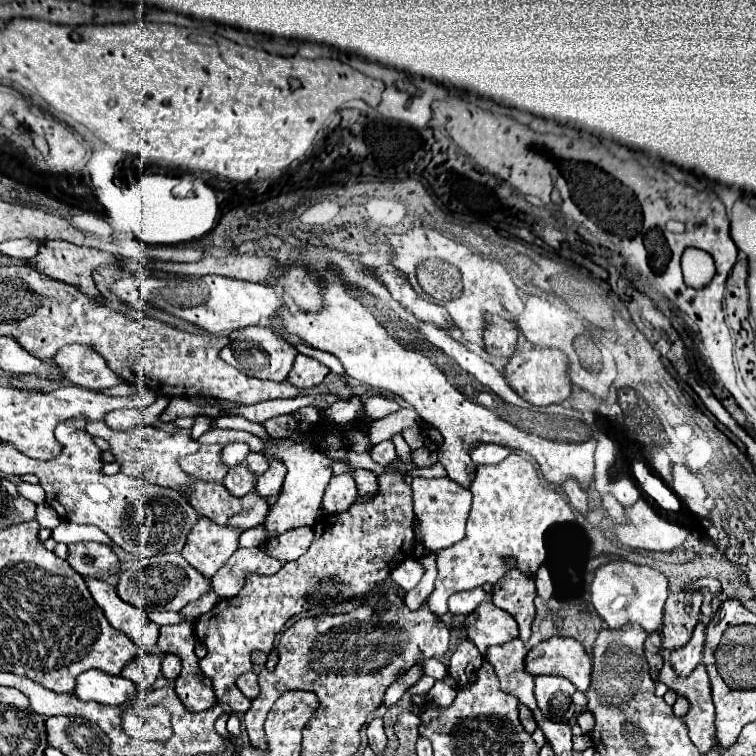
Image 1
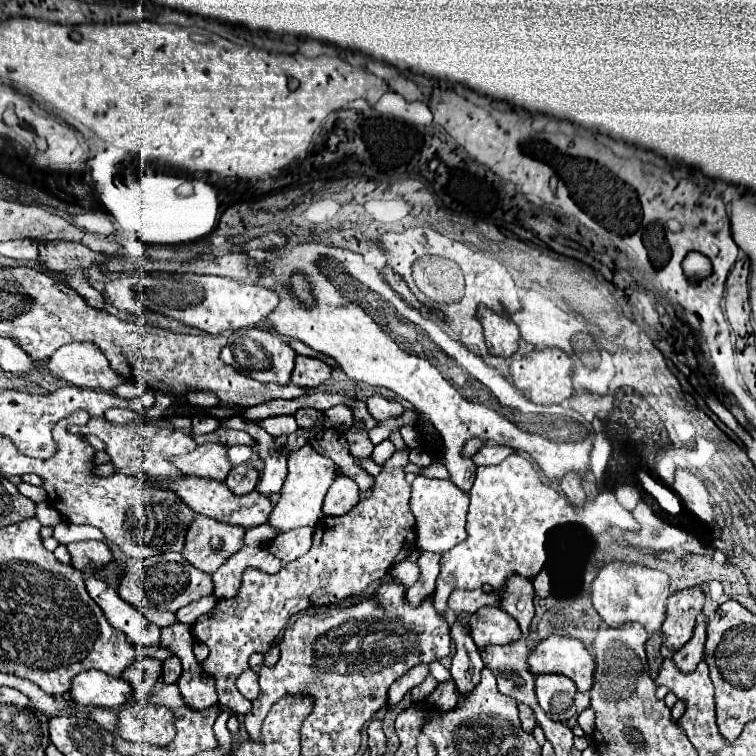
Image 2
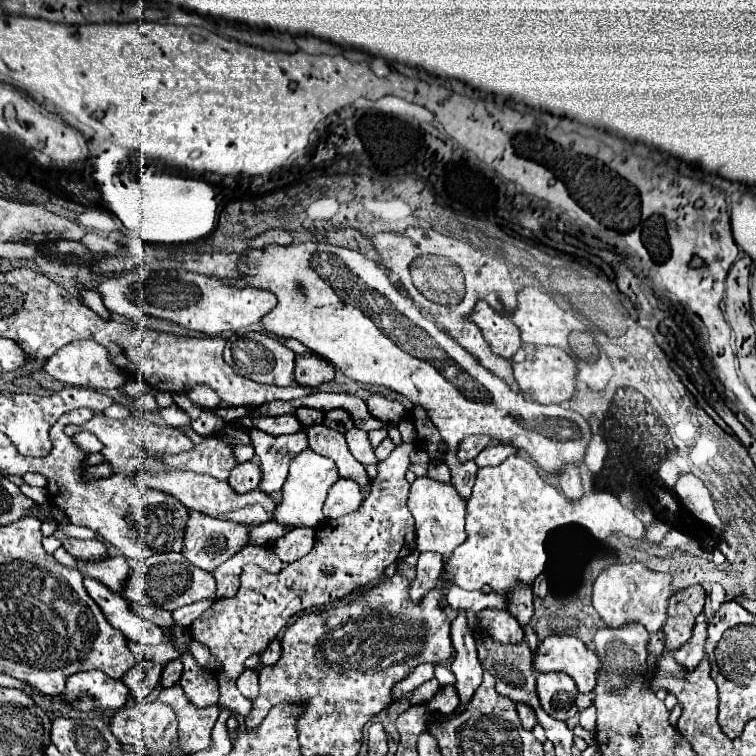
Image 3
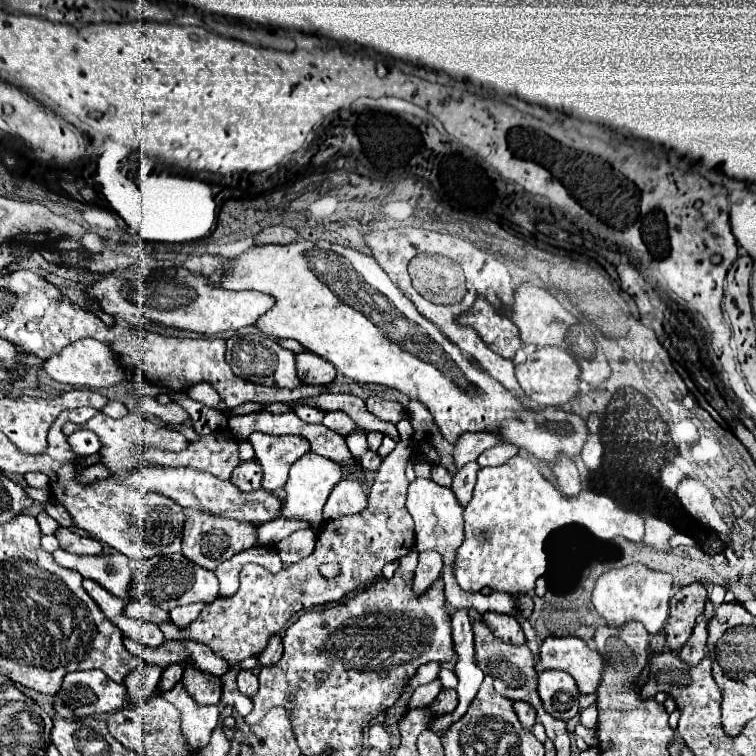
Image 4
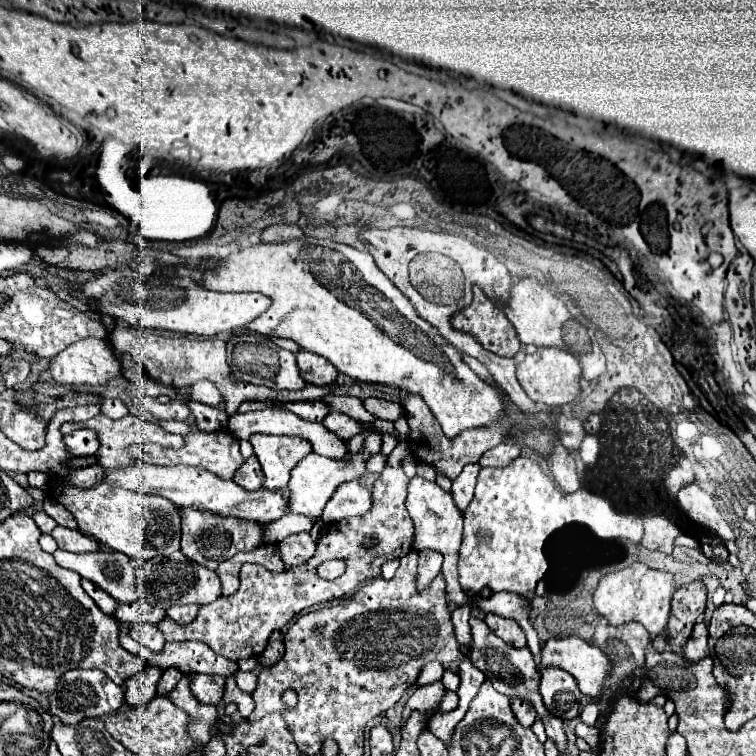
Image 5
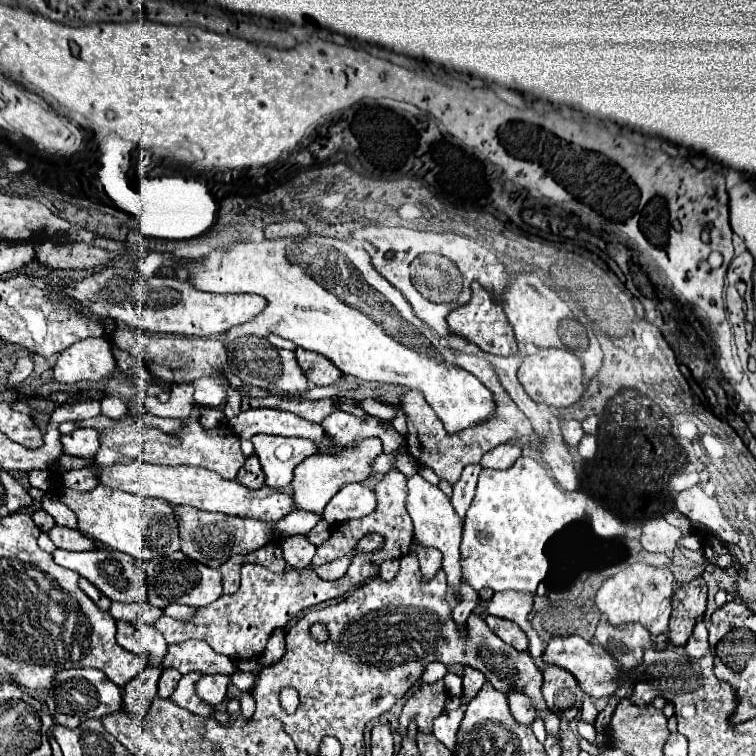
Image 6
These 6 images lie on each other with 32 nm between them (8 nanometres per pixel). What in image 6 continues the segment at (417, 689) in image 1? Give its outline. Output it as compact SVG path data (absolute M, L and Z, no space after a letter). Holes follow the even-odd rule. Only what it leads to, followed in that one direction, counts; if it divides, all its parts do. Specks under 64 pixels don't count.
M438 680L434 684L422 684L414 696L410 696L404 704L404 712L400 714L400 728L398 732L406 736L410 720L416 722L418 732L432 734L432 722L436 716L444 712L444 704L448 700L448 692L444 686L444 680Z

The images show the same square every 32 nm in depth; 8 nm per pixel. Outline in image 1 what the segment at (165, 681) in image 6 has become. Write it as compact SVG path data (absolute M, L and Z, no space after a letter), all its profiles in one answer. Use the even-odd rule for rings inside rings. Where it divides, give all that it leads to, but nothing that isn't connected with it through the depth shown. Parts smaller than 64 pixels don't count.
M176 654L164 656L164 660L162 660L162 674L164 674L166 680L174 682L178 678L180 670L182 670L182 662L180 662L180 658Z

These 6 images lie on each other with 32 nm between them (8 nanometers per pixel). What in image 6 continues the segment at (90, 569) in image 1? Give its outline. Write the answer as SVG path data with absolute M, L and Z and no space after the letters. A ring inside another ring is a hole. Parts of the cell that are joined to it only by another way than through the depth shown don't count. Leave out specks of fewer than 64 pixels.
M58 524L48 530L48 536L56 544L56 548L64 548L64 550L72 550L72 552L94 548L94 542L88 536L84 536L80 530L70 530L70 528L64 528Z

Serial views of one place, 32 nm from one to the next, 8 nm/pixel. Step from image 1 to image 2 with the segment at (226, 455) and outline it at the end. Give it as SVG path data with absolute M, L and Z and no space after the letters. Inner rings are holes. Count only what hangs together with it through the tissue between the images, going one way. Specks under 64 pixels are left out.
M230 446L228 450L228 458L240 458L240 462L248 462L254 454L250 446Z

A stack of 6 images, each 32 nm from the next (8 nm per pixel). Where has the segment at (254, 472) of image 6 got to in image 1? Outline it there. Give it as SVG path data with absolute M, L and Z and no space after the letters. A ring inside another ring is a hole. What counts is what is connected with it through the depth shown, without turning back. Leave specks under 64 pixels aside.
M244 464L232 466L224 478L224 486L234 494L234 496L246 496L248 492L254 490L256 486L256 476L244 468Z

